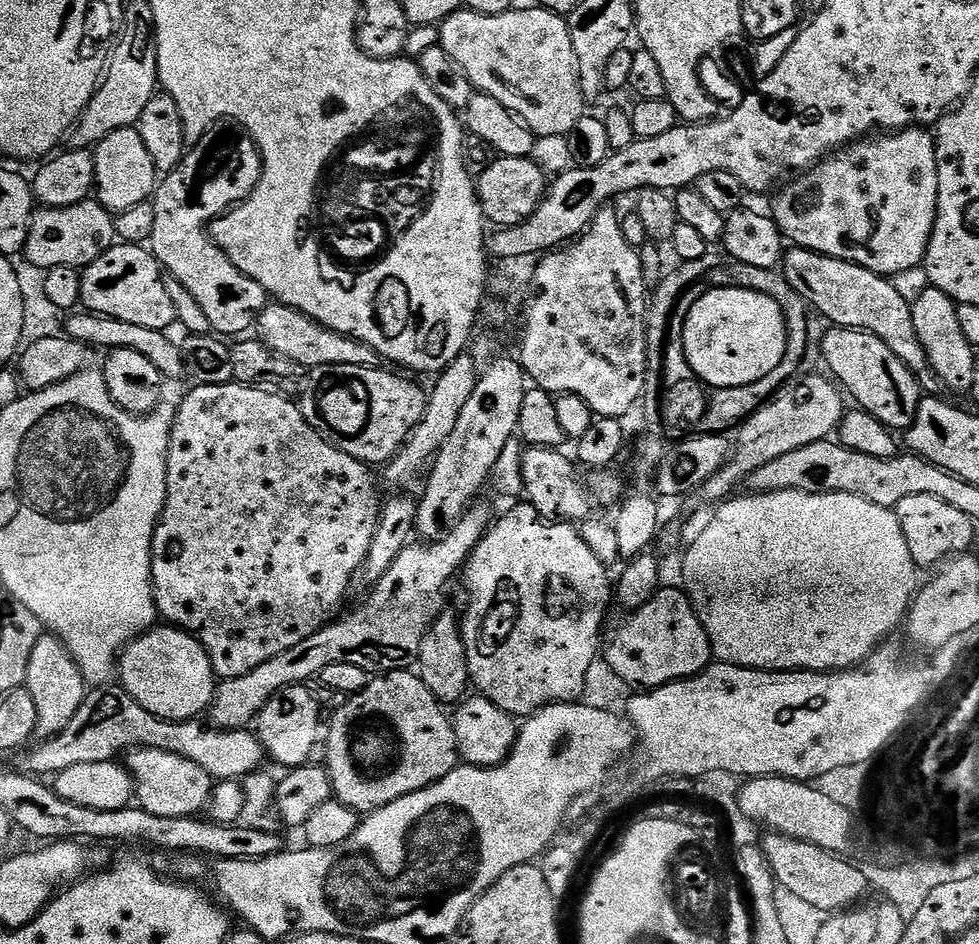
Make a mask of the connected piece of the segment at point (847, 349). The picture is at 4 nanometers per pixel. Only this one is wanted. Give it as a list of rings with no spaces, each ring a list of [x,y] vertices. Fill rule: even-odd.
[[[832,326],[821,343],[821,350],[823,363],[829,368],[827,371],[849,397],[852,395],[856,399],[855,407],[859,411],[870,413],[878,418],[878,422],[893,430],[906,430],[910,427],[918,414],[922,389],[906,362],[902,362],[902,358],[898,358],[898,354],[894,354],[894,350],[890,350],[882,338],[857,328]]]

